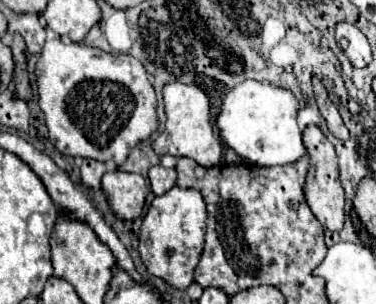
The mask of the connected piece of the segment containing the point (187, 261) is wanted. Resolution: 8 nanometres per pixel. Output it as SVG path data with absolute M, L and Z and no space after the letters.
M173 186L167 194L157 196L141 224L139 254L147 270L175 288L187 288L193 282L193 270L201 258L205 238L205 200L195 188Z

